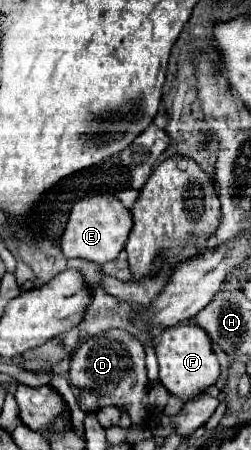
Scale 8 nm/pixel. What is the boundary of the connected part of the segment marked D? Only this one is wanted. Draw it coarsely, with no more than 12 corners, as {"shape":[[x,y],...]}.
{"shape":[[110,329],[70,359],[70,383],[150,417],[146,351]]}

